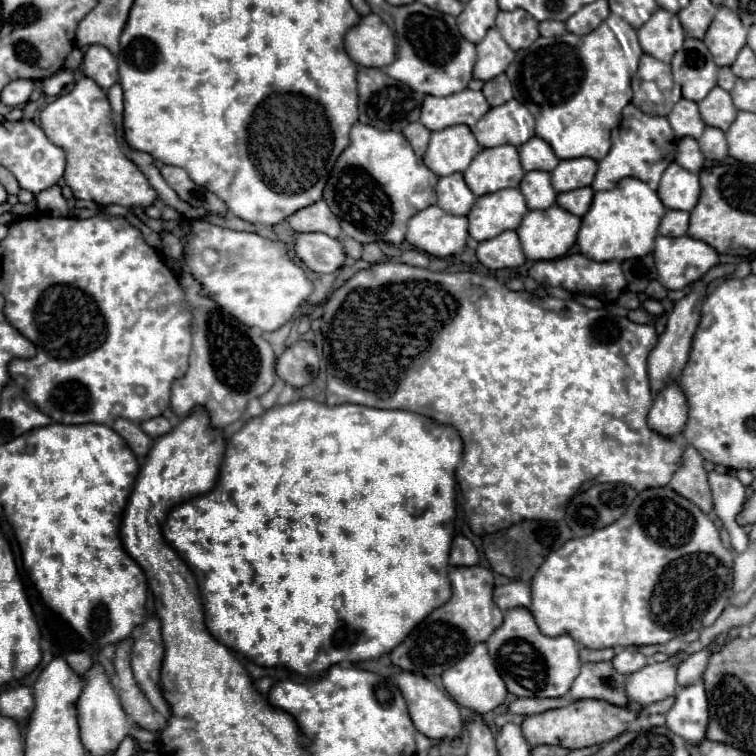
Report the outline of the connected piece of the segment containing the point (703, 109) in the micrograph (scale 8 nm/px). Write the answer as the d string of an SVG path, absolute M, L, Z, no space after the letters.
M714 87L706 95L706 99L702 99L698 103L698 107L700 107L700 115L702 115L704 123L710 127L718 127L722 131L726 131L732 125L732 121L736 119L736 113L738 113L738 109L732 103L730 93L724 91L722 87Z

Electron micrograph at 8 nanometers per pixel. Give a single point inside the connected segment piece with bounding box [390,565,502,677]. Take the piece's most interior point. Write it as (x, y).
(446, 635)

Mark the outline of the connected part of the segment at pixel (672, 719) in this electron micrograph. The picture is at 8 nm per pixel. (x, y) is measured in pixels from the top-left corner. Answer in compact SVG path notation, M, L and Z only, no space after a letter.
M702 681L678 689L676 701L666 713L666 727L688 743L700 743L700 739L706 737L708 699Z

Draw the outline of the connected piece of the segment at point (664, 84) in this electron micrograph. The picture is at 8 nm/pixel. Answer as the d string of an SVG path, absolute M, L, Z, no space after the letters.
M642 55L636 75L638 75L638 79L644 79L644 81L656 81L658 87L660 87L664 93L672 89L670 65L660 63L658 59L654 59L654 57L650 57L650 55Z

